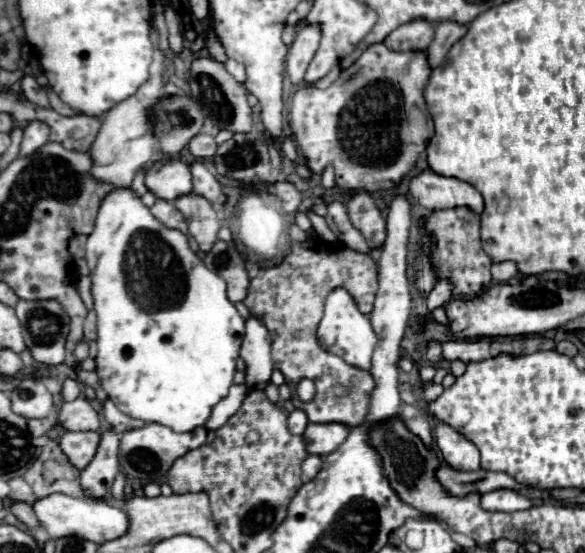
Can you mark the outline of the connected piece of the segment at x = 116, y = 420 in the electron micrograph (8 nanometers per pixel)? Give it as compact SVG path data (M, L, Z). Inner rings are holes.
M110 399L104 401L104 419L106 419L106 423L108 423L112 429L116 429L118 433L124 433L124 431L128 431L128 429L136 429L136 427L144 427L144 425L146 425L144 421L134 419L134 417L128 417L126 413L118 411L116 405L114 405Z

